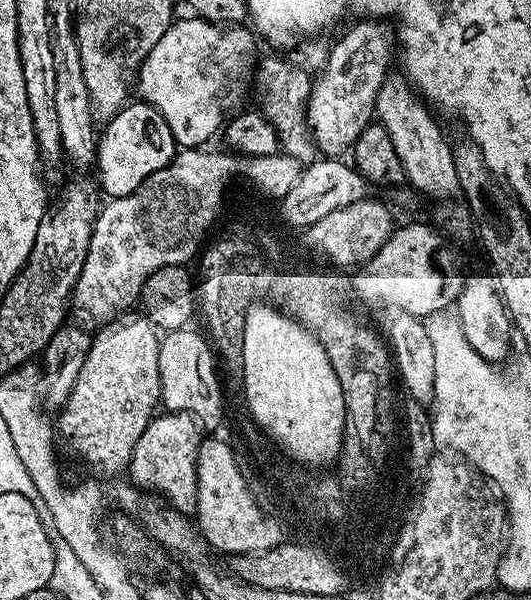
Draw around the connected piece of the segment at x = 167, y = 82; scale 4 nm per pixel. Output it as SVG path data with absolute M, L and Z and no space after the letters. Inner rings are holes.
M190 19L194 20L171 23L136 73L139 97L166 119L175 145L182 148L197 148L217 132L219 135L224 124L222 115L243 107L256 67L255 37L249 31L241 32L238 26L223 31L209 20Z

